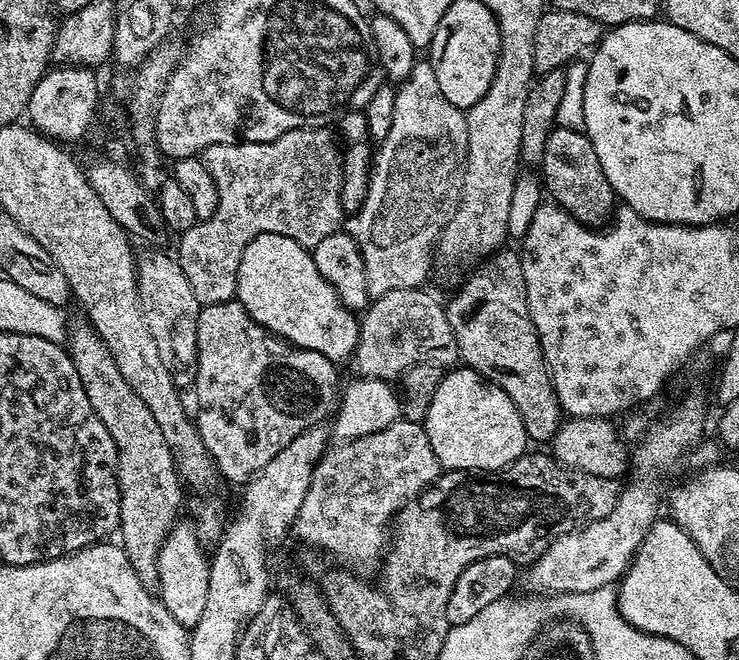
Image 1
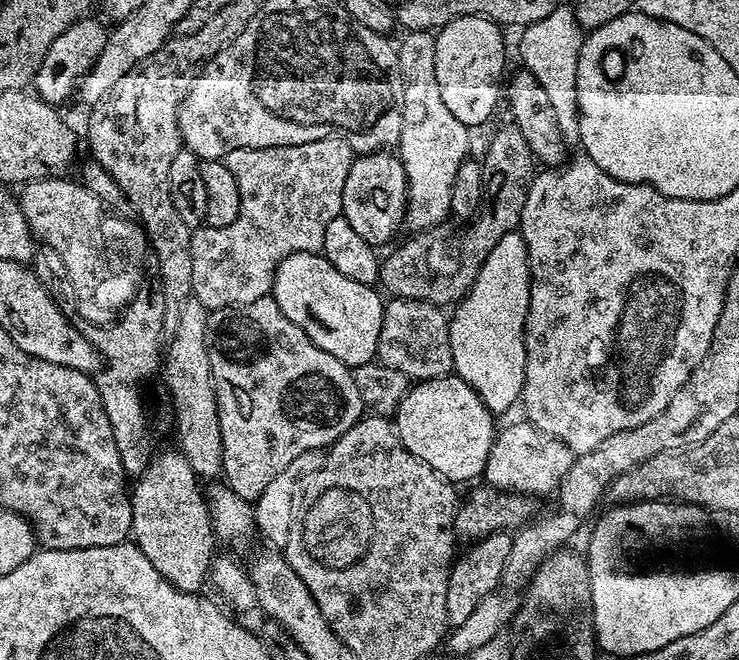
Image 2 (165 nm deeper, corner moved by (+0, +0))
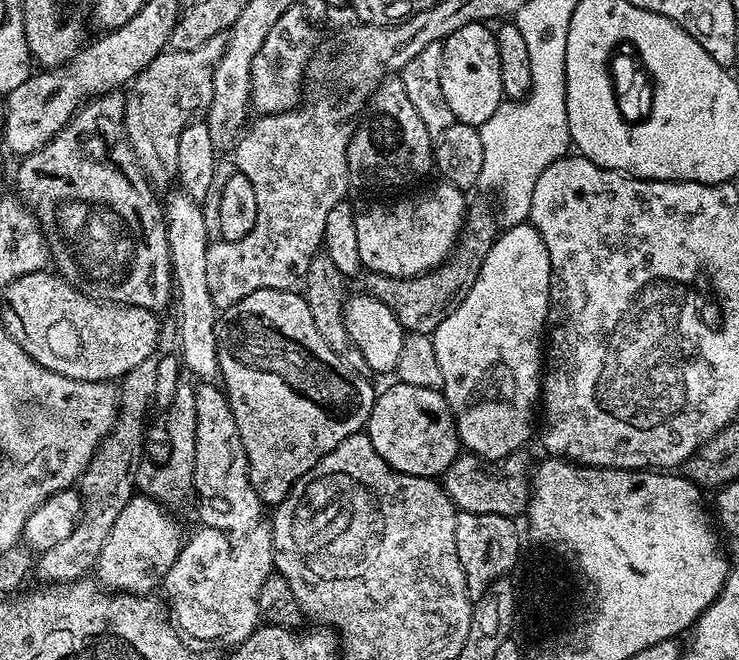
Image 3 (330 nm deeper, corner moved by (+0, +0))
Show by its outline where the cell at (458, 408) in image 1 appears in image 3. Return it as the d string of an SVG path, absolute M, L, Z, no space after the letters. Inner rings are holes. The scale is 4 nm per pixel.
M392 382L385 392L377 395L370 410L366 434L394 470L415 476L439 477L461 455L460 436L456 433L456 419L439 388L423 388Z

